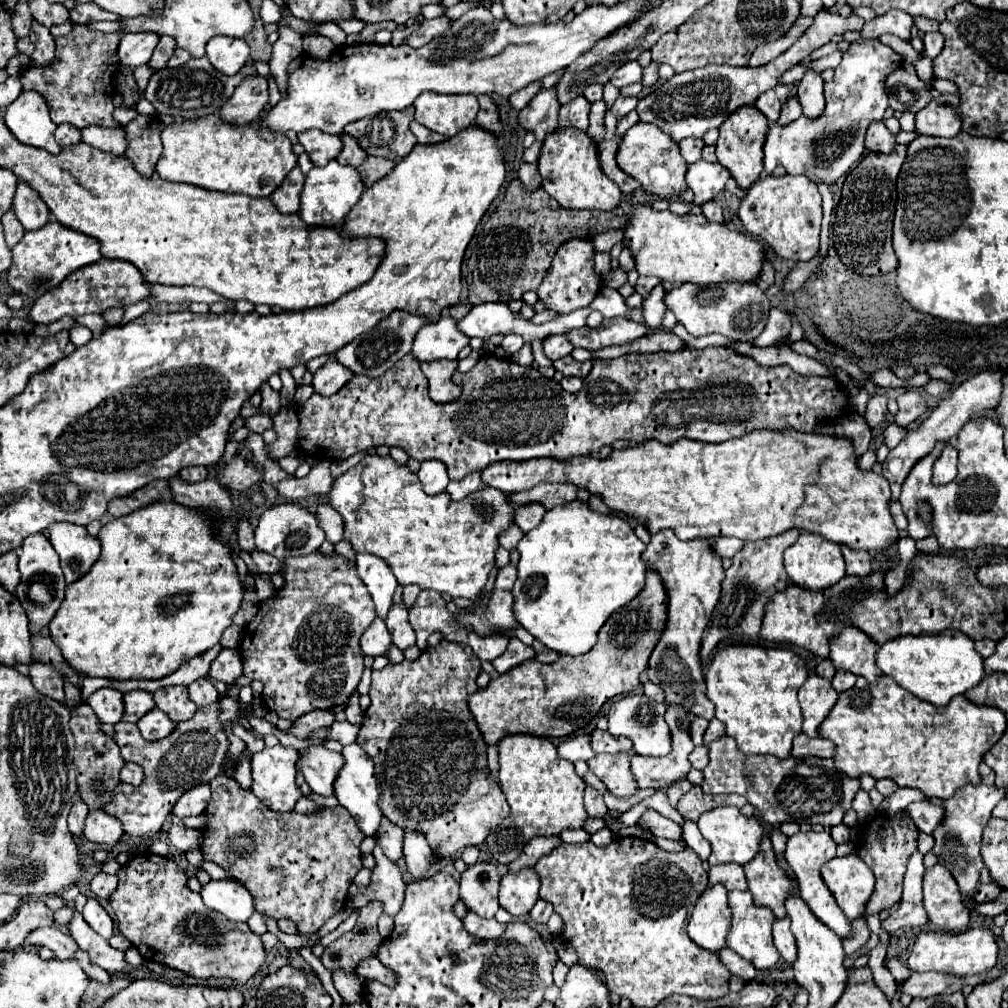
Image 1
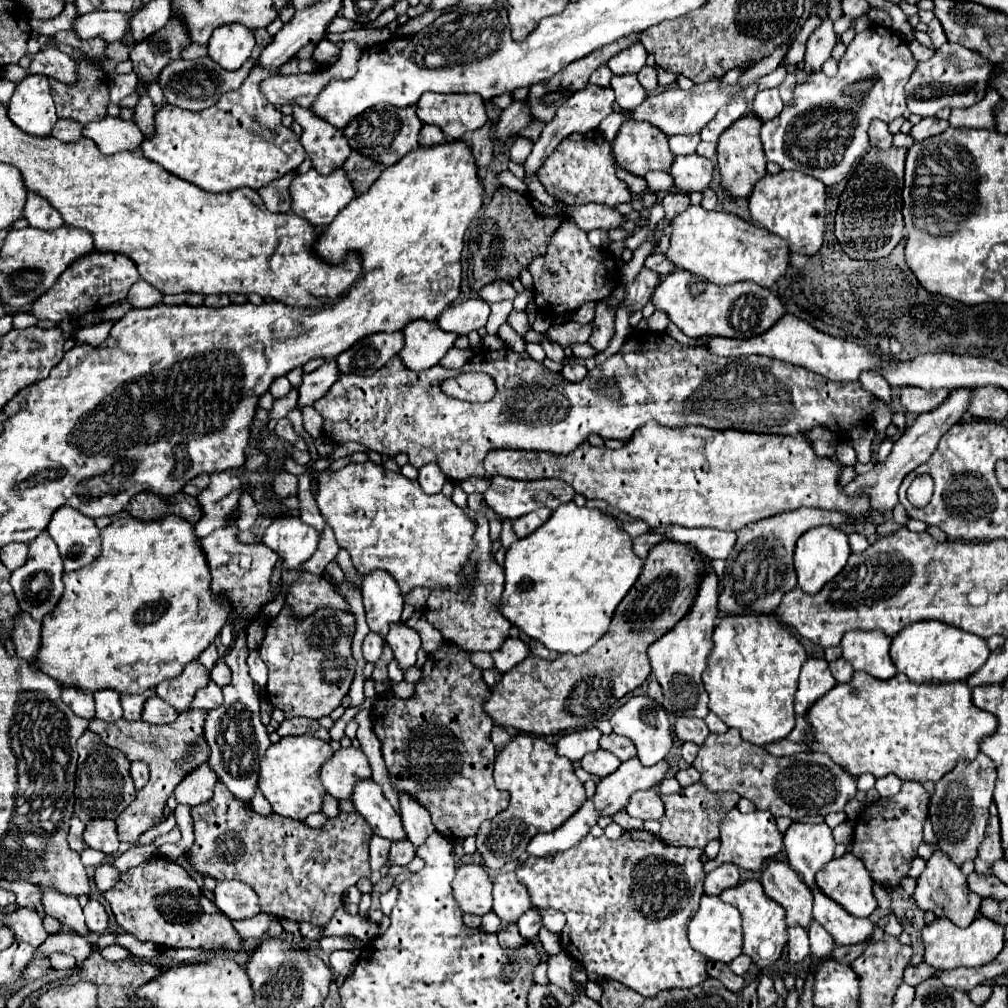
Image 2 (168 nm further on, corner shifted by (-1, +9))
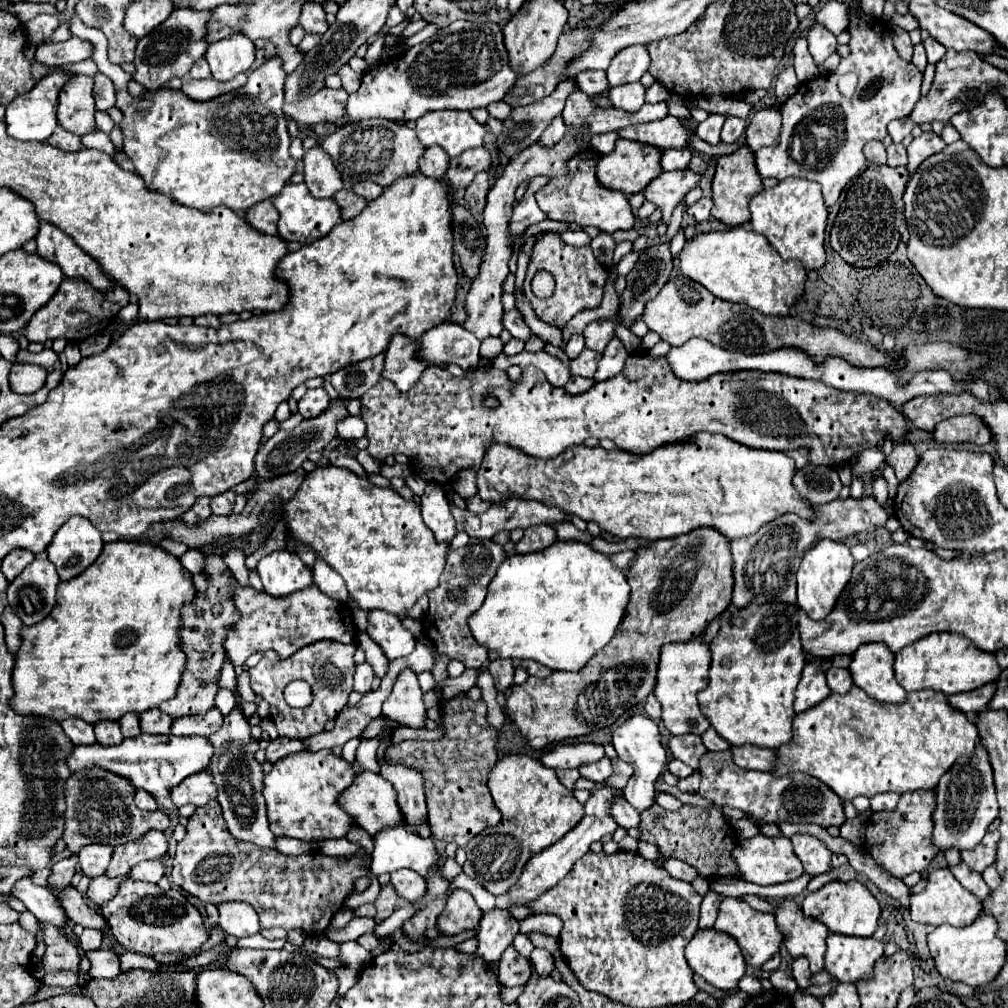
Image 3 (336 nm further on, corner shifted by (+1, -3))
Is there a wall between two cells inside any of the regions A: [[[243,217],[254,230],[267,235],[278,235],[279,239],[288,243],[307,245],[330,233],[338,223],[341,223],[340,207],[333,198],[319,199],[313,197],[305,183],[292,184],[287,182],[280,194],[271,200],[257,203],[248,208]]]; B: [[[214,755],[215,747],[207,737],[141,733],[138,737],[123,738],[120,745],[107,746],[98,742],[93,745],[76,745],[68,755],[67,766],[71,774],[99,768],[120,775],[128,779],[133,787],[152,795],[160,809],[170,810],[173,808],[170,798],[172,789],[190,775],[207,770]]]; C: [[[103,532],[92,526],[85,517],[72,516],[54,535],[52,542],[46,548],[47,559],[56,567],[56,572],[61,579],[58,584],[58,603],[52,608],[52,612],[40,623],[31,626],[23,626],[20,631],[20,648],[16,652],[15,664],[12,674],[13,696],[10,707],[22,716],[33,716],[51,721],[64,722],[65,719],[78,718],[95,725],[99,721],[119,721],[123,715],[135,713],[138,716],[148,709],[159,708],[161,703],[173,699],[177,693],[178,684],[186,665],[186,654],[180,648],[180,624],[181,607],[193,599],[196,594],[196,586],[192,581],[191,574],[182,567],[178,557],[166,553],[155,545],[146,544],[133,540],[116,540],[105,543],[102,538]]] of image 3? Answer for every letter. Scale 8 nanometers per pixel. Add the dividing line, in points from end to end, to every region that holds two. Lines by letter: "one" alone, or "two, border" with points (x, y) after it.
A: two, border (271, 200), (278, 213), (276, 223), (277, 234)
B: one
C: two, border (105, 543), (94, 562), (76, 576), (61, 581)

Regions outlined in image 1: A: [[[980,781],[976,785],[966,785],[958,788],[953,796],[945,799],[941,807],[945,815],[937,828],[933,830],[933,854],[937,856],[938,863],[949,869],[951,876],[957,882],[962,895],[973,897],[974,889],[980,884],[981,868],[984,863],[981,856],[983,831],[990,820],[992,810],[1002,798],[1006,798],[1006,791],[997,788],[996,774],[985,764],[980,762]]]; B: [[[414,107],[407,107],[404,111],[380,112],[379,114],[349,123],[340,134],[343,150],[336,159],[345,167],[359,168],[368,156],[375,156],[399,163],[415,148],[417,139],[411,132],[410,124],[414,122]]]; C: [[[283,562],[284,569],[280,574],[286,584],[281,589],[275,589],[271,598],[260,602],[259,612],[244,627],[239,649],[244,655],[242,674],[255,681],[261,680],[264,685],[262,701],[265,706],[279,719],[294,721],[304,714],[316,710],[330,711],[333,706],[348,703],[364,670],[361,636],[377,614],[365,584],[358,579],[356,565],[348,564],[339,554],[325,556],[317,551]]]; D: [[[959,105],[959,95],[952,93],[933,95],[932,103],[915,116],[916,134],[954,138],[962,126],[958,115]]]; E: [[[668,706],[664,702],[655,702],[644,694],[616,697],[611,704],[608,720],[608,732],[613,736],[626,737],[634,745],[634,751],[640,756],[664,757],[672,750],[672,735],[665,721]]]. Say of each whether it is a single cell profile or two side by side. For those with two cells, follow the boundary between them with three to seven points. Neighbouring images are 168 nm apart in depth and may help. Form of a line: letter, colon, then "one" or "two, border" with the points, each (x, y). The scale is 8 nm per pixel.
A: one
B: two, border (344, 133), (349, 134), (368, 155)
C: one
D: one
E: one

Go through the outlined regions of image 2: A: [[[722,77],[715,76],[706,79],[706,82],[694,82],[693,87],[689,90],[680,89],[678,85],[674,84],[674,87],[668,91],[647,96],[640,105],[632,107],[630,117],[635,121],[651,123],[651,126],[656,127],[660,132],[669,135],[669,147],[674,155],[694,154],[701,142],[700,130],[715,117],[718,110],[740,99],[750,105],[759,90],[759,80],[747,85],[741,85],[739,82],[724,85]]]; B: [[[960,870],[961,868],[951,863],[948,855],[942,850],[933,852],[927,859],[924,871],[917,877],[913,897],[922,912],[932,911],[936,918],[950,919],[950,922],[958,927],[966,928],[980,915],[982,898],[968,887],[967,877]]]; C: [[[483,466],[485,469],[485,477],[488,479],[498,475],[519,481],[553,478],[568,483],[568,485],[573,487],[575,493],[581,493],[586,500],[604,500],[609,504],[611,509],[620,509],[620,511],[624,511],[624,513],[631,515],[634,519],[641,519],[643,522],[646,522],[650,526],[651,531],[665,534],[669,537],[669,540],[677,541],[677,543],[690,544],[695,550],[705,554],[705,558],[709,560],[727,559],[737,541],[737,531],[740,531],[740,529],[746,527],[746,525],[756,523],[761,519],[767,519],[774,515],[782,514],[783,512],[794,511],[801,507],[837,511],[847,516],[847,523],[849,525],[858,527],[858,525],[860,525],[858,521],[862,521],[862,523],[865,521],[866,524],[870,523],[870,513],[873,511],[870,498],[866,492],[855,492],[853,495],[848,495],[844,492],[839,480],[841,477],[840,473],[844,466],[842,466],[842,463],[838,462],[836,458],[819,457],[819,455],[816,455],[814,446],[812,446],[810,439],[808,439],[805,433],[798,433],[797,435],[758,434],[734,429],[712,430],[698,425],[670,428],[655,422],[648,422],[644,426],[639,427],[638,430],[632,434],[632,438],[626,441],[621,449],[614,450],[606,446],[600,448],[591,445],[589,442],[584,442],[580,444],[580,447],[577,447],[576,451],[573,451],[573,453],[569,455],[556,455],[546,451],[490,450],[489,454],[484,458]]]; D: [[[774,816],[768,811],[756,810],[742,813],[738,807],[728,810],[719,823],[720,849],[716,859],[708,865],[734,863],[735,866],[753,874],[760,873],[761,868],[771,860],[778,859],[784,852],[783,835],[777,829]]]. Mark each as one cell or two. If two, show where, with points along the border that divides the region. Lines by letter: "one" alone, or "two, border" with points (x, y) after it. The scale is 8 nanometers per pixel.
A: two, border (698, 134), (674, 134), (669, 136)
B: one
C: two, border (651, 530), (661, 525), (676, 524), (689, 527), (712, 527), (736, 532)
D: one

